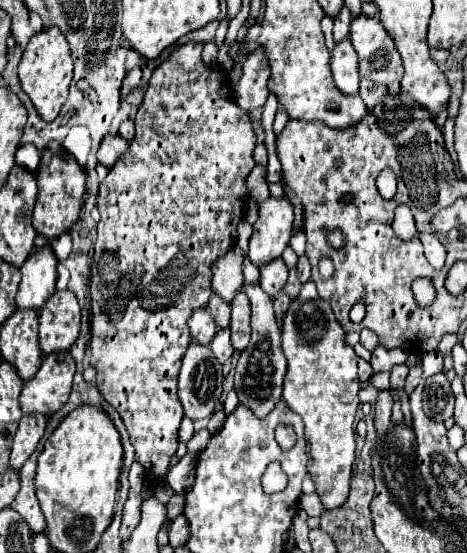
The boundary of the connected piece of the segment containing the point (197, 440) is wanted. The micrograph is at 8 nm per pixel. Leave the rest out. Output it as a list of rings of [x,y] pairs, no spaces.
[[[207,429],[196,432],[196,434],[192,436],[192,440],[188,442],[188,453],[195,455],[204,450],[207,446],[208,438],[211,438],[211,434]]]

